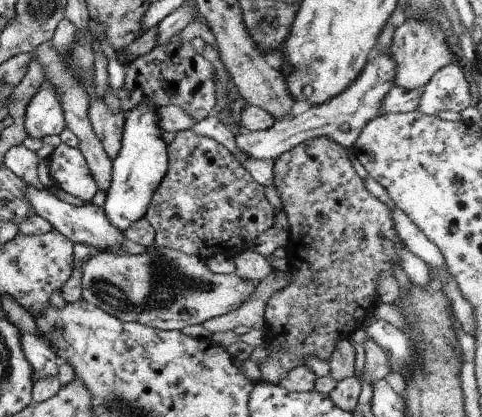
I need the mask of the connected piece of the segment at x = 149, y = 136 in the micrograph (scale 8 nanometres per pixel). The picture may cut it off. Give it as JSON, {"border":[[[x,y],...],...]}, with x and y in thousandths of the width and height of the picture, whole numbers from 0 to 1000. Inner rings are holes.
{"border":[[[295,247],[255,271],[253,350],[245,374],[232,386],[230,448],[220,463],[220,482],[214,496],[232,537],[253,556],[261,544],[268,544],[272,532],[293,525],[293,518],[303,513],[317,460],[326,453],[328,439],[334,439],[334,432],[342,424],[349,403],[349,348],[338,336],[332,281],[324,261],[330,261],[330,257],[324,257],[322,249]]]}

